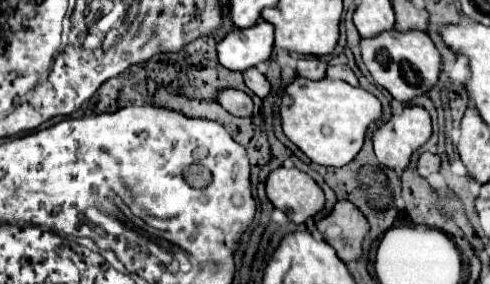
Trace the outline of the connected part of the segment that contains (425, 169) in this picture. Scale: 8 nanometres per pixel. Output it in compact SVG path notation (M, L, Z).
M422 153L418 159L418 173L422 177L428 177L430 173L440 171L440 157L434 153Z

